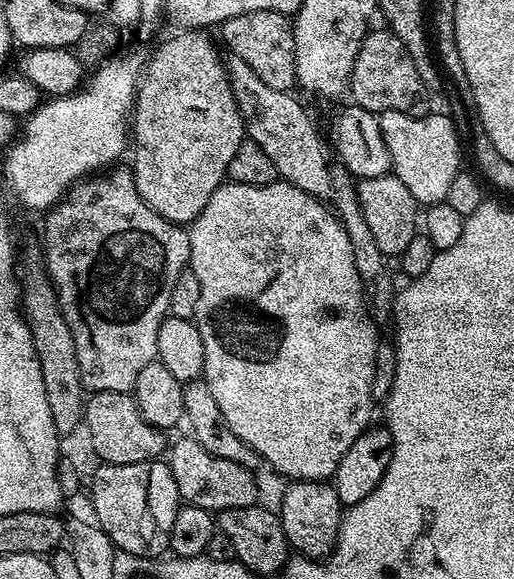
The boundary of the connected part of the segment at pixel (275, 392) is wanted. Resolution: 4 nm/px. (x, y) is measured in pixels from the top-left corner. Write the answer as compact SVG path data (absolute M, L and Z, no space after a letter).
M225 181L212 194L210 201L206 201L206 209L202 209L200 216L187 228L188 236L190 237L190 257L188 261L191 271L198 277L199 286L198 309L196 310L194 322L198 333L202 337L202 349L204 350L203 381L206 385L210 385L210 393L214 393L214 402L218 404L218 409L222 409L222 417L226 417L226 425L230 425L230 429L234 429L234 433L238 437L242 437L242 441L246 441L246 445L250 445L250 449L254 449L254 453L258 453L265 464L269 463L278 474L285 475L285 480L288 481L299 481L302 479L331 480L338 469L338 461L342 461L342 456L345 455L346 449L350 449L350 445L354 445L354 441L358 441L358 437L373 422L372 406L374 406L374 400L371 393L371 385L374 380L375 351L378 344L376 330L378 330L378 327L373 322L369 312L369 301L365 298L364 285L359 279L357 266L354 265L354 252L350 247L350 239L337 216L327 206L325 206L326 208L324 206L325 204L321 200L285 181L277 181L265 187Z

